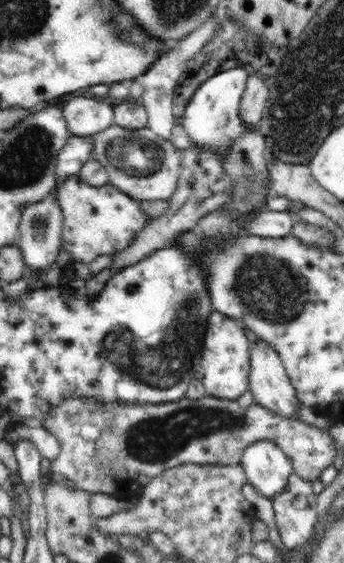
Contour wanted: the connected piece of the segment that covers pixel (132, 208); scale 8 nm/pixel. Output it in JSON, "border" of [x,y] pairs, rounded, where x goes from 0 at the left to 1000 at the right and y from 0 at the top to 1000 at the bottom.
{"border":[[[218,309],[163,330],[160,350],[172,353],[172,368],[183,378],[180,446],[206,451],[215,464],[235,464],[250,471],[285,455],[366,444],[433,394],[433,387],[404,368],[407,357],[392,359],[320,323],[276,334],[235,323]]]}

